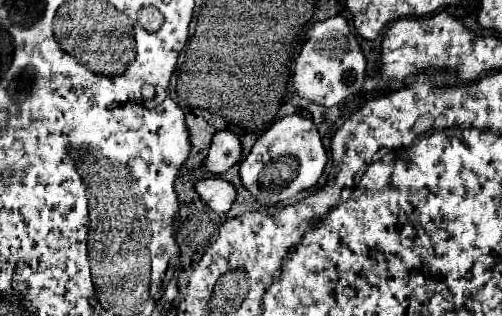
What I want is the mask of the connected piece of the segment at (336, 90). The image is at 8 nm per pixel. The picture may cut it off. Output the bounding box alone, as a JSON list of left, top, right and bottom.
[292,16,366,106]

